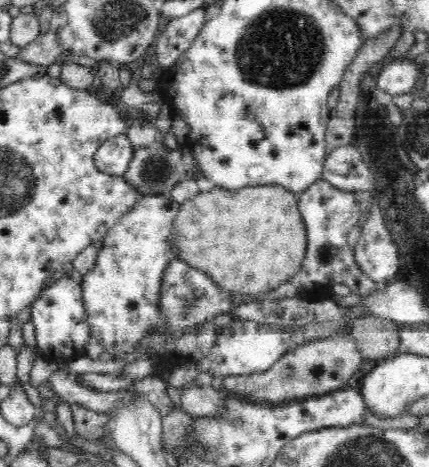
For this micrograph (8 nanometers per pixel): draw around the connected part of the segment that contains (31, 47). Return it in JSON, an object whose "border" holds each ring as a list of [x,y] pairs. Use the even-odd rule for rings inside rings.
{"border":[[[52,31],[40,33],[36,40],[28,43],[19,50],[18,59],[35,65],[48,66],[58,62],[62,49]]]}

